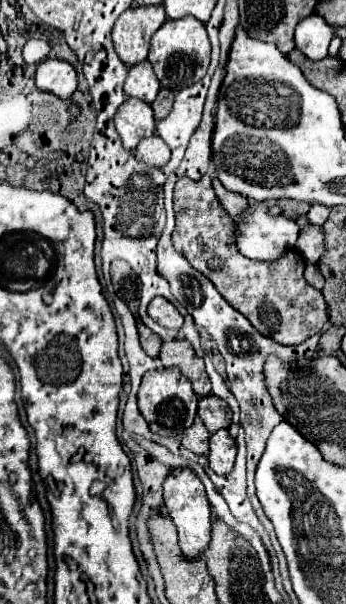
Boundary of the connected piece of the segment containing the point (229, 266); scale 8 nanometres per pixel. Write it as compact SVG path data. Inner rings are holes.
M204 175L200 181L192 181L188 177L182 177L174 187L174 213L176 213L176 227L172 233L174 249L180 251L194 269L204 273L218 293L236 309L240 311L264 337L270 337L282 345L298 345L306 341L310 335L318 333L324 323L328 321L328 307L320 291L310 287L304 279L304 261L298 251L288 251L284 259L276 263L260 263L246 259L238 253L234 243L234 225L226 211L222 211L220 201L214 195L212 179Z

